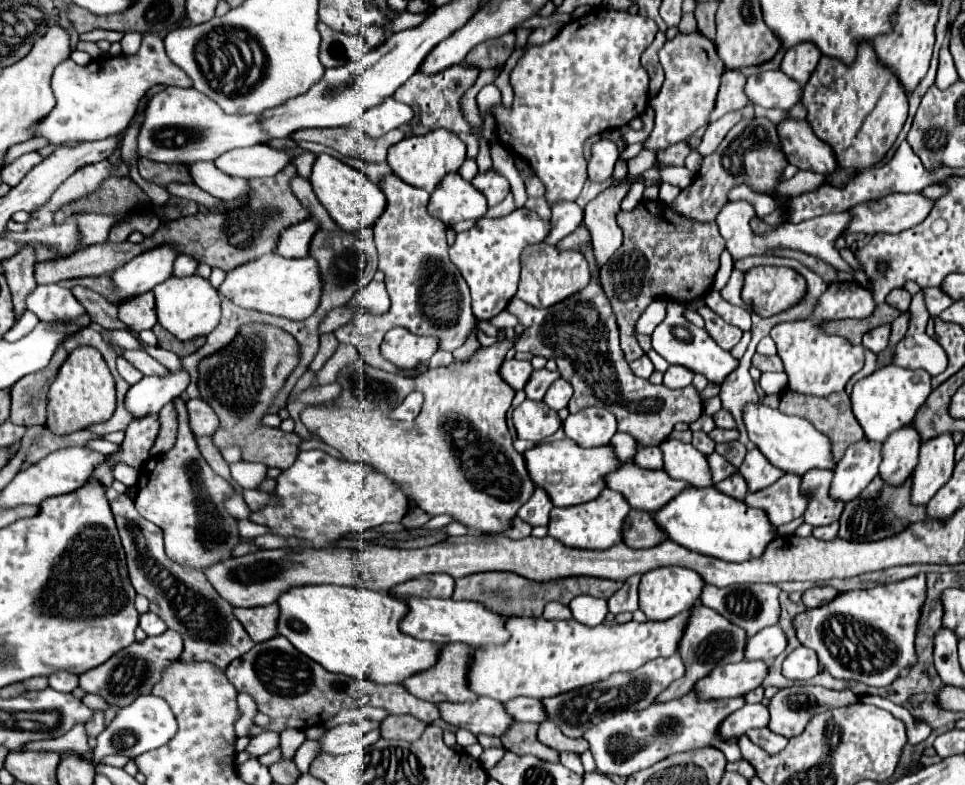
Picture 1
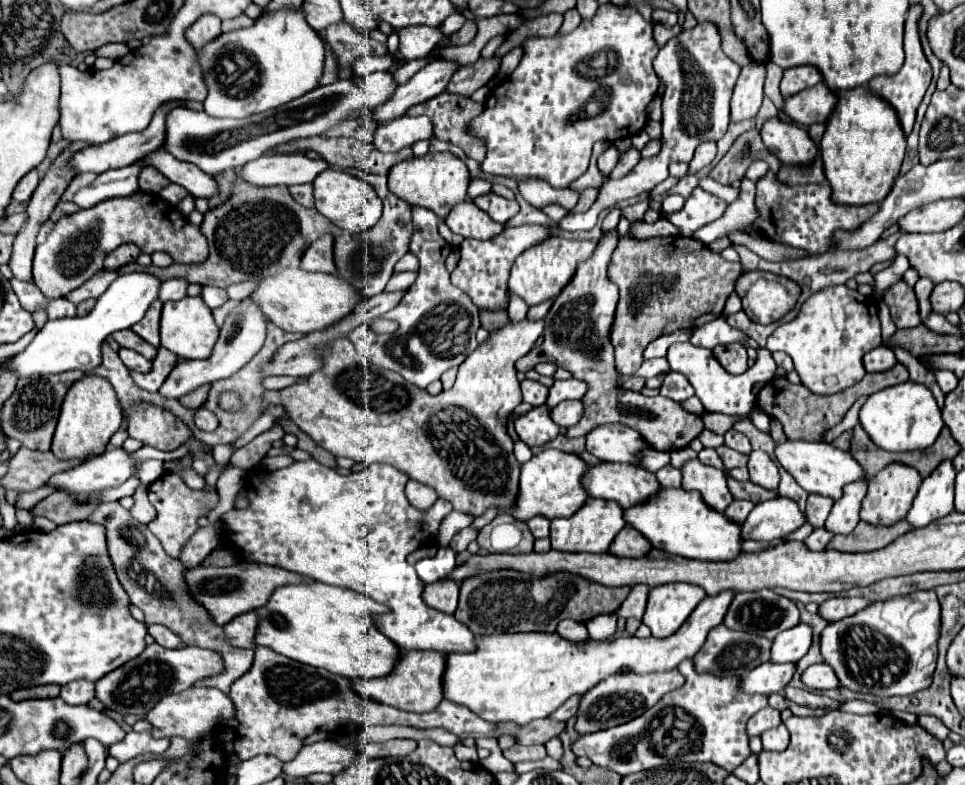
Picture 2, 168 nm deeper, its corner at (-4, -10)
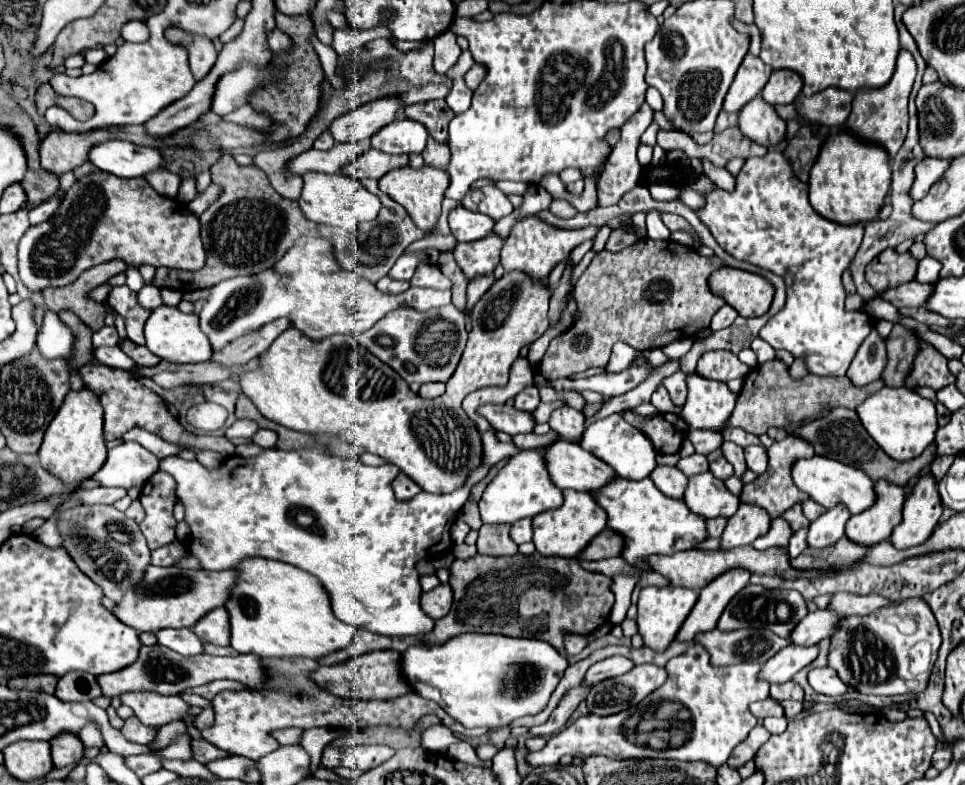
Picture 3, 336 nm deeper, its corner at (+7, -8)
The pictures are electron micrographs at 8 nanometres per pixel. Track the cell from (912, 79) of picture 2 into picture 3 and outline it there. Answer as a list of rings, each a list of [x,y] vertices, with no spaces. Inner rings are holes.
[[[901,49],[899,57],[897,57],[895,73],[887,85],[877,87],[877,89],[857,89],[855,91],[853,111],[843,127],[867,141],[873,141],[873,143],[885,147],[893,159],[907,135],[907,101],[909,101],[909,93],[915,83],[915,75],[917,75],[917,65],[915,65],[913,55],[907,49]]]

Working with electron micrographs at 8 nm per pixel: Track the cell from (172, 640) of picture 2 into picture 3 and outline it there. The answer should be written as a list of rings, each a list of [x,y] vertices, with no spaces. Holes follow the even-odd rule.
[[[161,629],[155,633],[159,645],[169,647],[181,655],[197,655],[203,651],[201,639],[191,629]]]

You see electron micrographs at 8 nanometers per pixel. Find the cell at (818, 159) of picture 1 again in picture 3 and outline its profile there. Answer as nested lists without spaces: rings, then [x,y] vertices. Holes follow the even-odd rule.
[[[761,97],[749,101],[739,113],[739,129],[763,147],[775,147],[787,139],[787,125]]]

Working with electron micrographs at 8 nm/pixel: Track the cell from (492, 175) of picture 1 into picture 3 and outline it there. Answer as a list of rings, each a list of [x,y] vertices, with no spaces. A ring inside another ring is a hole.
[[[487,185],[487,187],[483,187],[483,193],[485,193],[485,199],[479,203],[479,211],[483,215],[489,215],[491,219],[497,221],[513,211],[513,205],[509,203],[507,195],[503,195],[497,187]]]

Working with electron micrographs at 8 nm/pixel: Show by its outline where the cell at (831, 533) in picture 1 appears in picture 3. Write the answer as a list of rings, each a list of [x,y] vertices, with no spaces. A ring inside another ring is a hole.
[[[807,527],[793,533],[793,537],[789,541],[789,555],[795,559],[805,547],[807,547]]]

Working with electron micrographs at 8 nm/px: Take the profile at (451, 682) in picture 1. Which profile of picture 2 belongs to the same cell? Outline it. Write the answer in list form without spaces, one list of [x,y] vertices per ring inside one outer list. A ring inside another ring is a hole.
[[[400,651],[400,659],[392,673],[374,679],[352,679],[352,687],[366,699],[392,705],[396,709],[426,713],[440,705],[442,701],[442,673],[444,673],[444,655],[430,651]]]

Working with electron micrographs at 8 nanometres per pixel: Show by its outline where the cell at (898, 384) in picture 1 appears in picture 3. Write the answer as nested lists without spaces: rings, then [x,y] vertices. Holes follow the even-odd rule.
[[[883,387],[875,395],[867,397],[859,407],[857,415],[867,429],[867,433],[875,439],[875,443],[893,459],[909,461],[923,453],[923,449],[935,439],[937,431],[937,413],[935,405],[929,399],[919,397],[915,391],[901,387]]]

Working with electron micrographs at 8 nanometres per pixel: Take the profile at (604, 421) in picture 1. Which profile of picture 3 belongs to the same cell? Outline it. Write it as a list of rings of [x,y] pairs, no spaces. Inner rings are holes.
[[[619,413],[609,415],[607,419],[601,419],[601,421],[595,421],[593,425],[589,425],[587,431],[583,433],[579,445],[583,449],[591,451],[593,455],[597,455],[599,459],[603,459],[607,465],[611,465],[615,469],[615,473],[619,477],[625,477],[625,479],[639,481],[639,479],[647,477],[657,465],[655,463],[657,451],[651,447],[651,441],[639,429],[625,423]]]

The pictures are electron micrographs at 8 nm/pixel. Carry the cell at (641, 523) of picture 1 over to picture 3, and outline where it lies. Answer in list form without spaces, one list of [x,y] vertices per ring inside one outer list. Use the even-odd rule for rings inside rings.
[[[605,527],[579,555],[581,559],[587,561],[599,561],[599,559],[609,559],[609,557],[617,557],[623,551],[623,543],[625,539],[619,537],[617,531],[611,531],[609,527]]]

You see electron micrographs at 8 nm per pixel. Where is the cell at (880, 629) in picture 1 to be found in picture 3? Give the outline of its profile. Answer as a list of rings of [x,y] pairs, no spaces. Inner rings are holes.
[[[921,597],[889,603],[865,617],[843,617],[831,637],[829,667],[811,669],[807,679],[817,693],[833,697],[847,693],[847,687],[873,695],[921,693],[927,687],[939,645],[939,627]]]

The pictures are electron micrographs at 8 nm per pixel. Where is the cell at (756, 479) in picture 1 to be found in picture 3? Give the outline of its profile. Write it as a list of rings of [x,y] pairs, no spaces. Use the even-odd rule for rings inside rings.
[[[749,445],[745,447],[745,461],[755,475],[761,475],[767,469],[767,451],[759,445]]]

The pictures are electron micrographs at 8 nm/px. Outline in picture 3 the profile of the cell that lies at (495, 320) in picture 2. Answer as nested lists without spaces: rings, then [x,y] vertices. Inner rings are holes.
[[[489,275],[489,277],[477,277],[475,281],[471,281],[471,283],[467,285],[467,313],[473,311],[475,303],[487,293],[487,289],[491,287],[493,281],[495,281],[495,279]]]

